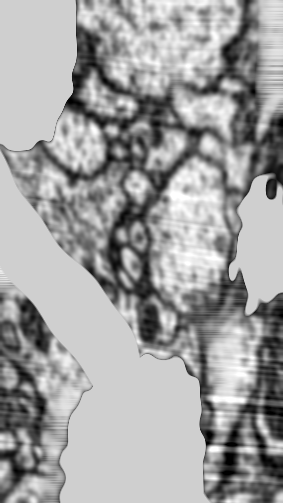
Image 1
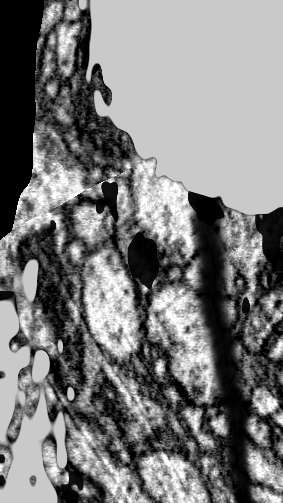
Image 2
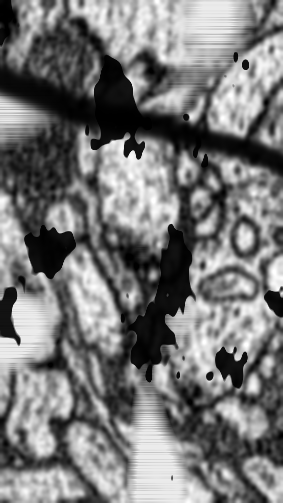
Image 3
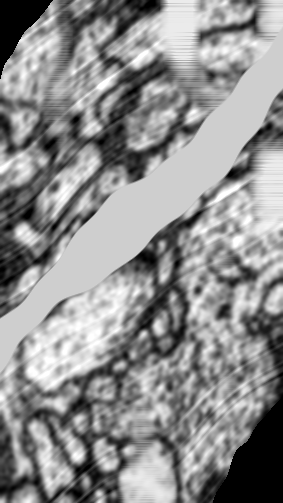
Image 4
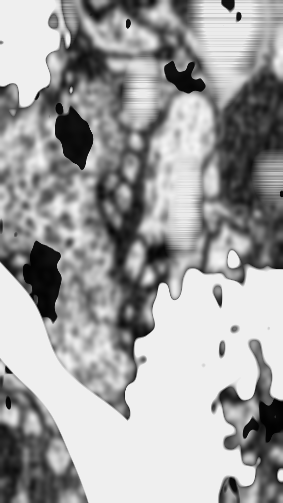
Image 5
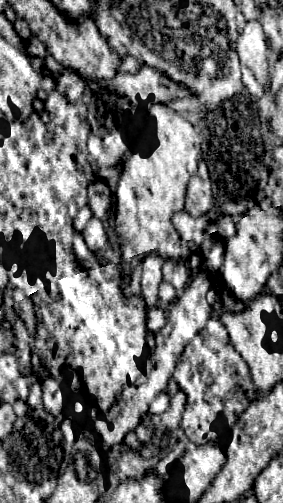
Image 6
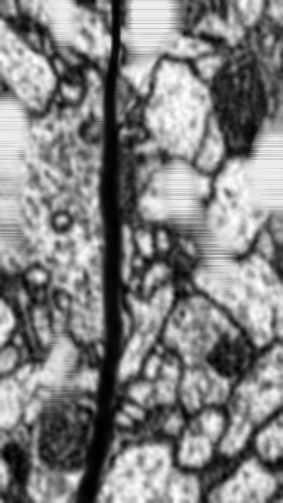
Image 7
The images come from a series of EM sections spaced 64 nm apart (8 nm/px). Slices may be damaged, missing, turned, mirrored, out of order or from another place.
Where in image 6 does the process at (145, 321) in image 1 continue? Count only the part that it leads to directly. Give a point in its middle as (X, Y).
(153, 277)

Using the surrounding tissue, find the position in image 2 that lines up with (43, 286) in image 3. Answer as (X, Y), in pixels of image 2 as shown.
(53, 269)

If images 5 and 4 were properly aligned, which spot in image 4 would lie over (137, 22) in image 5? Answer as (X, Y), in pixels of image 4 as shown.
(41, 481)

